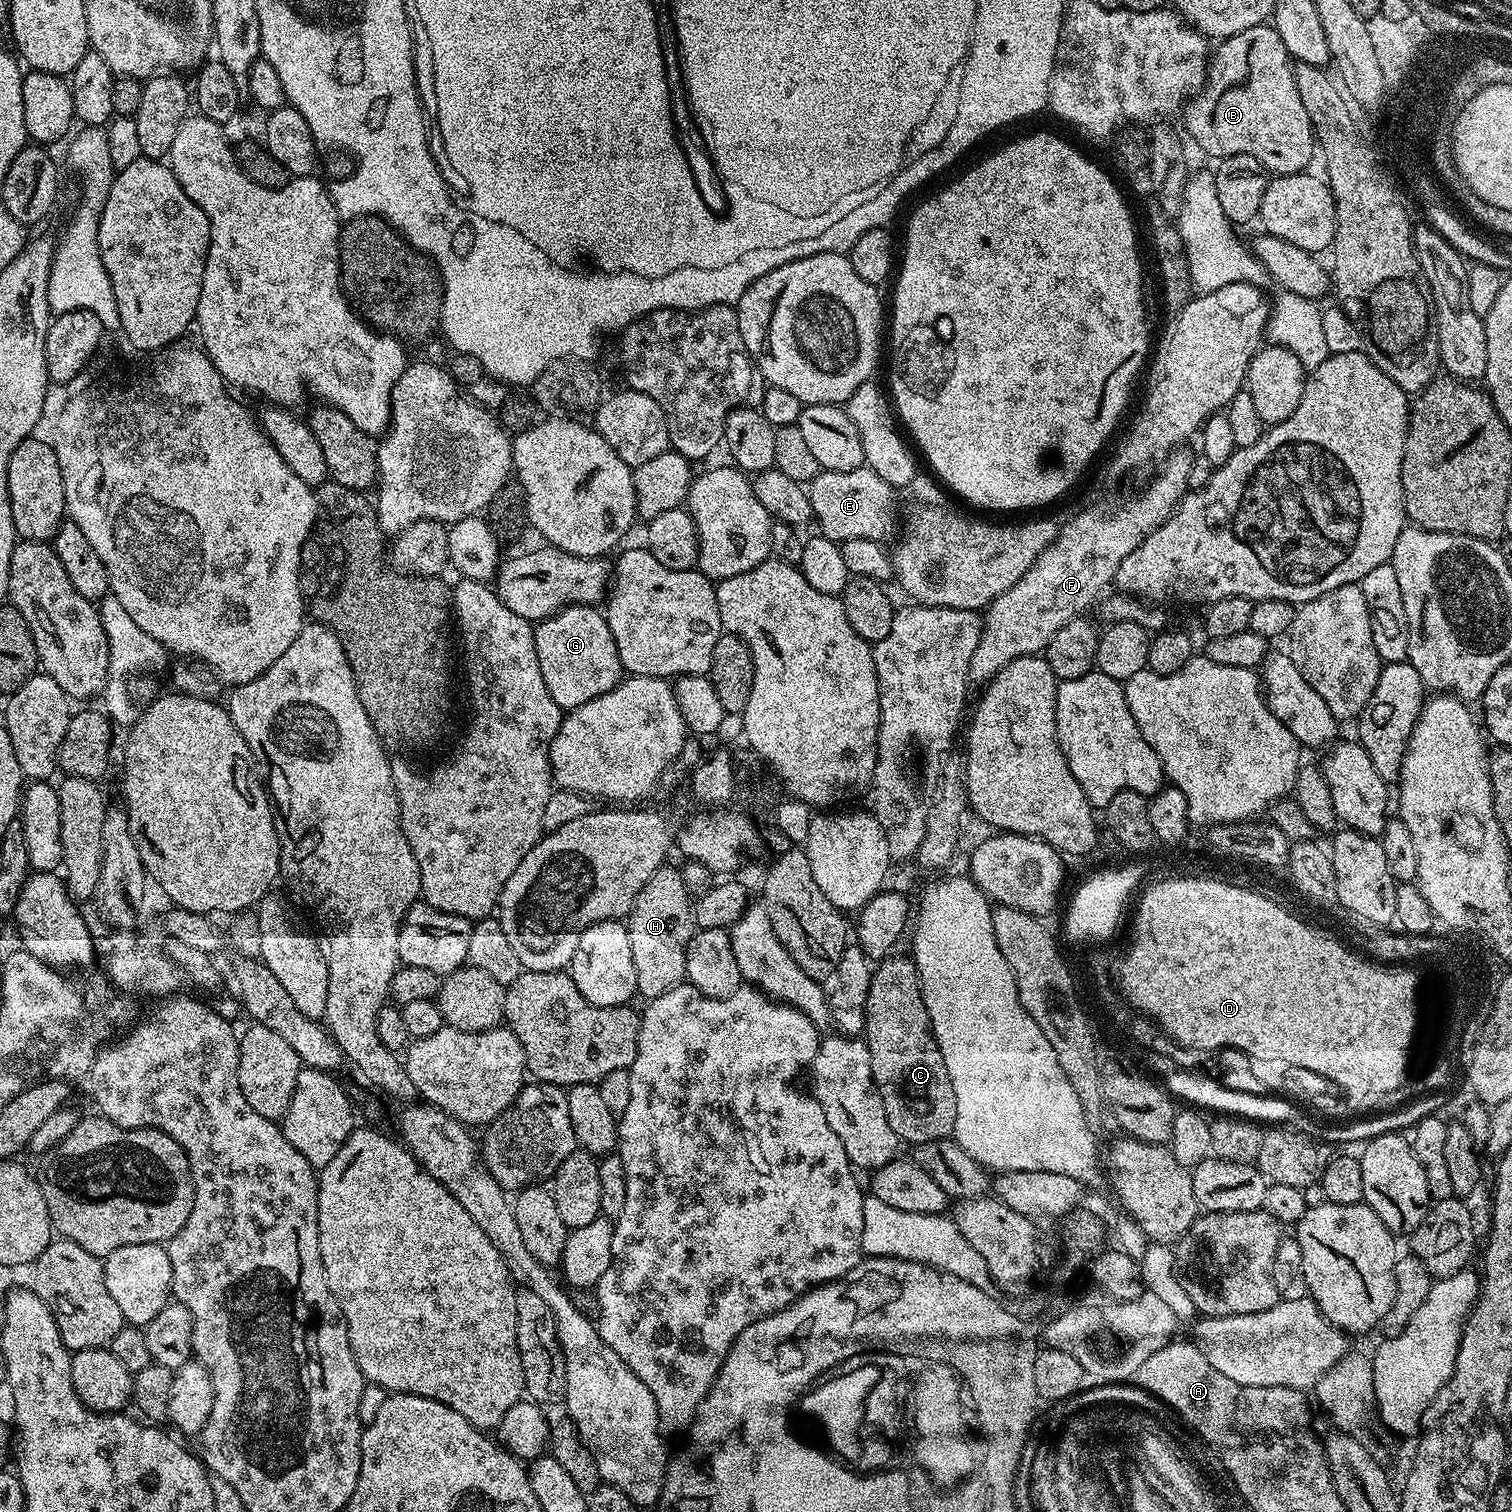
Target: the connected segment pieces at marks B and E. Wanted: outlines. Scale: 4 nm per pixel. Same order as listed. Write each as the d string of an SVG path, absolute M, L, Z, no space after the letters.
M1268 22L1250 26L1250 30L1242 30L1242 34L1228 36L1215 45L1208 61L1204 87L1185 103L1183 116L1183 131L1202 146L1208 158L1250 154L1272 174L1289 176L1305 171L1312 160L1312 148L1314 152L1318 144L1310 114L1306 114L1306 106L1302 106L1302 94L1298 94L1294 82L1294 61L1286 46L1282 46L1278 30Z
M867 466L845 472L821 470L807 485L806 491L810 498L814 524L820 527L817 528L819 535L837 542L850 538L870 538L884 542L887 541L887 536L897 535L897 489L882 482L882 478L878 478L878 474L874 474L874 470Z

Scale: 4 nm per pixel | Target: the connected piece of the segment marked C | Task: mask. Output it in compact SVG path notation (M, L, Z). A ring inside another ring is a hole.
M889 954L875 965L869 982L869 994L866 998L863 1014L865 1024L863 1035L870 1050L870 1066L874 1082L882 1102L886 1106L886 1118L890 1118L890 1130L905 1145L915 1146L946 1140L952 1136L954 1122L958 1118L958 1102L954 1098L954 1086L942 1058L942 1050L932 1032L932 1023L926 1010L924 991L920 985L920 975L916 961L911 955L896 956Z

